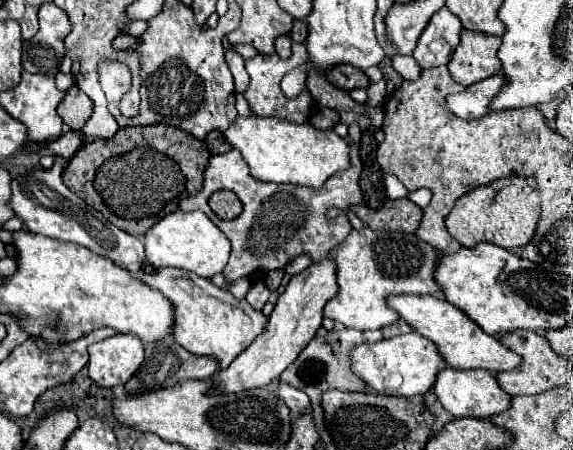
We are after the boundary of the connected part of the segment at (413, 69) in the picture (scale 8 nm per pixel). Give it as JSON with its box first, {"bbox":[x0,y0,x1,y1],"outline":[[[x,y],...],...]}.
{"bbox":[392,56,420,80],"outline":[[[396,56],[392,58],[392,66],[404,80],[416,80],[420,74],[420,66],[412,56]]]}

